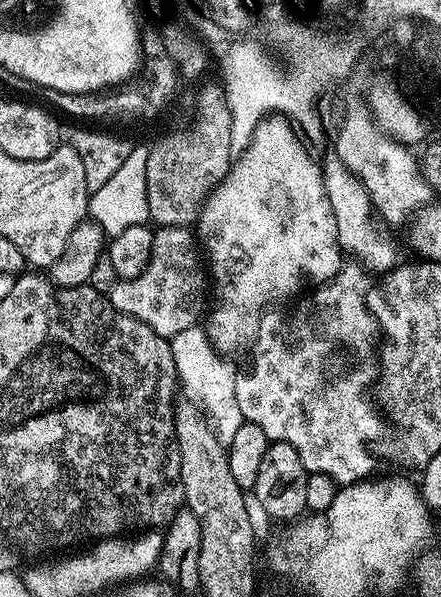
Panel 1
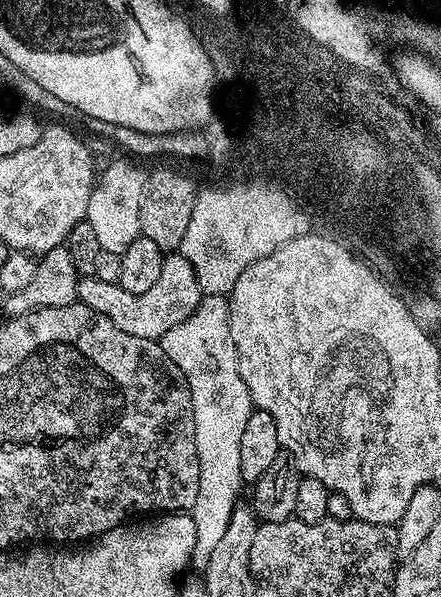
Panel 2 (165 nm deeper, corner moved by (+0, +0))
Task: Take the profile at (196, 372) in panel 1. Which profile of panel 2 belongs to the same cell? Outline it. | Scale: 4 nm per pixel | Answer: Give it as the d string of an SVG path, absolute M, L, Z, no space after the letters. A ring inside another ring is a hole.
M205 295L198 310L186 322L174 326L161 336L159 344L162 350L182 370L190 386L190 398L194 406L194 438L198 446L200 463L200 485L198 502L190 510L196 541L190 557L193 569L203 570L210 562L210 553L226 534L230 518L238 506L242 481L240 479L240 443L246 426L246 418L254 411L246 382L238 370L236 348L230 338L228 325L228 302L224 296Z

